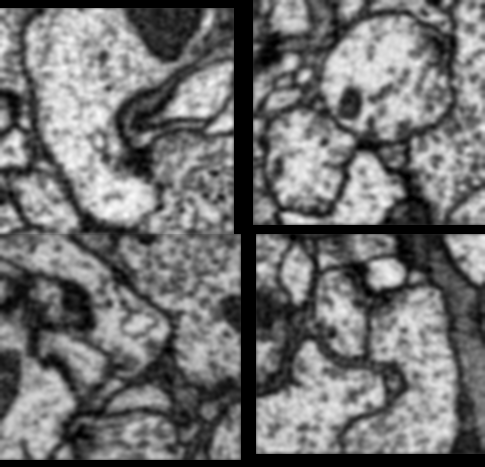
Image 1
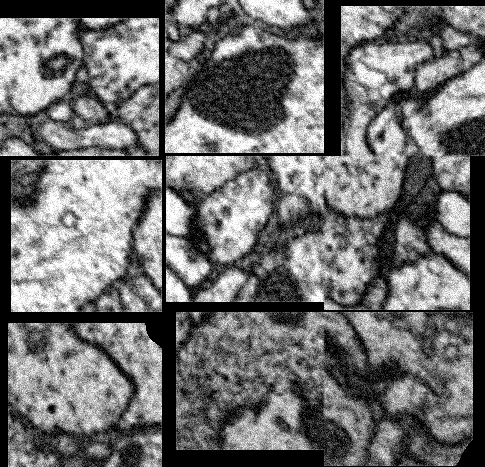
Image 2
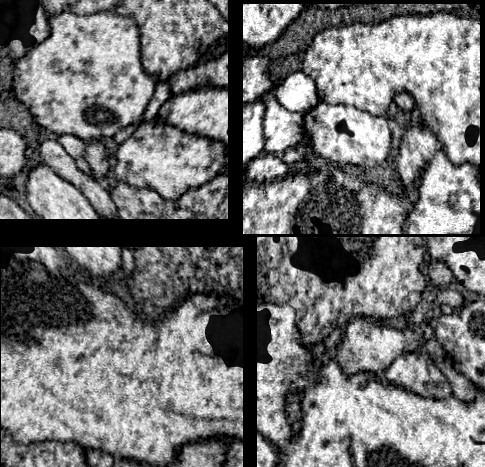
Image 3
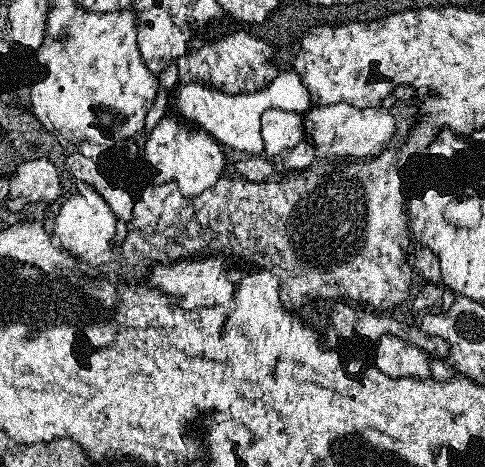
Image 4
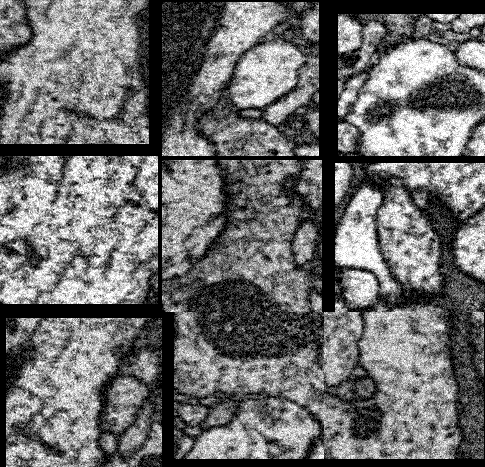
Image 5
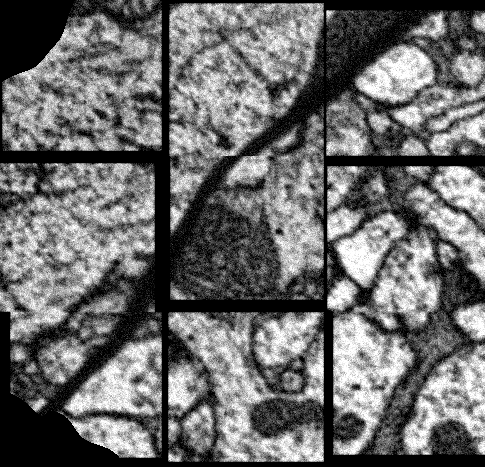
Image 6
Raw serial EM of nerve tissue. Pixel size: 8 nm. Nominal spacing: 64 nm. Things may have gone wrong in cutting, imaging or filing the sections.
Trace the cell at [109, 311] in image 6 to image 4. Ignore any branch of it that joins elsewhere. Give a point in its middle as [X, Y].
[396, 356]

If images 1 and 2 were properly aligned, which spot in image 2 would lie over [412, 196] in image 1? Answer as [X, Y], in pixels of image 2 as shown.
[385, 257]

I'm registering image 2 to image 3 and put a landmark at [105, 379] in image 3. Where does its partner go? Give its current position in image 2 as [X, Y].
[48, 241]

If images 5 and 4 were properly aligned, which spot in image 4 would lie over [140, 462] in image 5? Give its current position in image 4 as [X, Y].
[463, 336]

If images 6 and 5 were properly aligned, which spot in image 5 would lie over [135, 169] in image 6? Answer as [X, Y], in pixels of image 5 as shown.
[77, 261]

